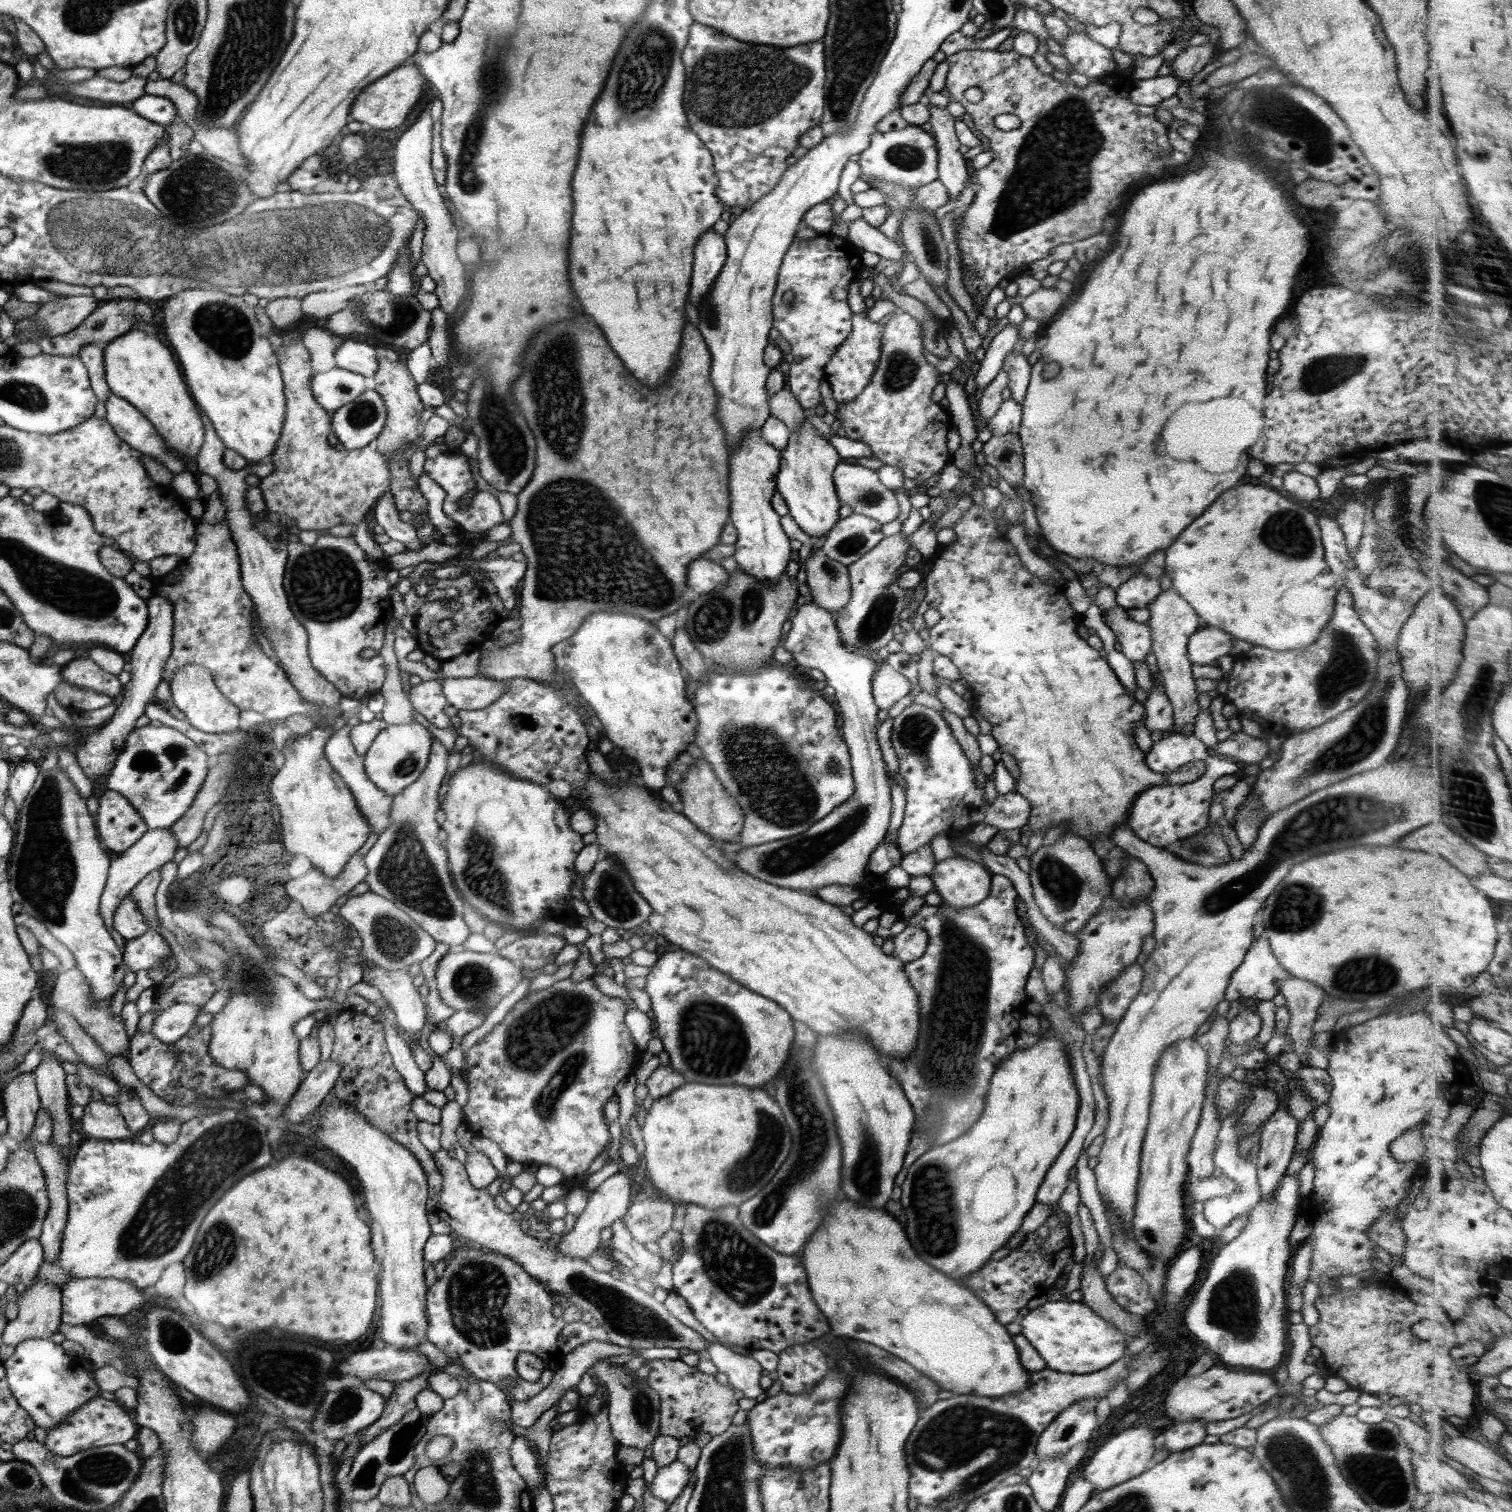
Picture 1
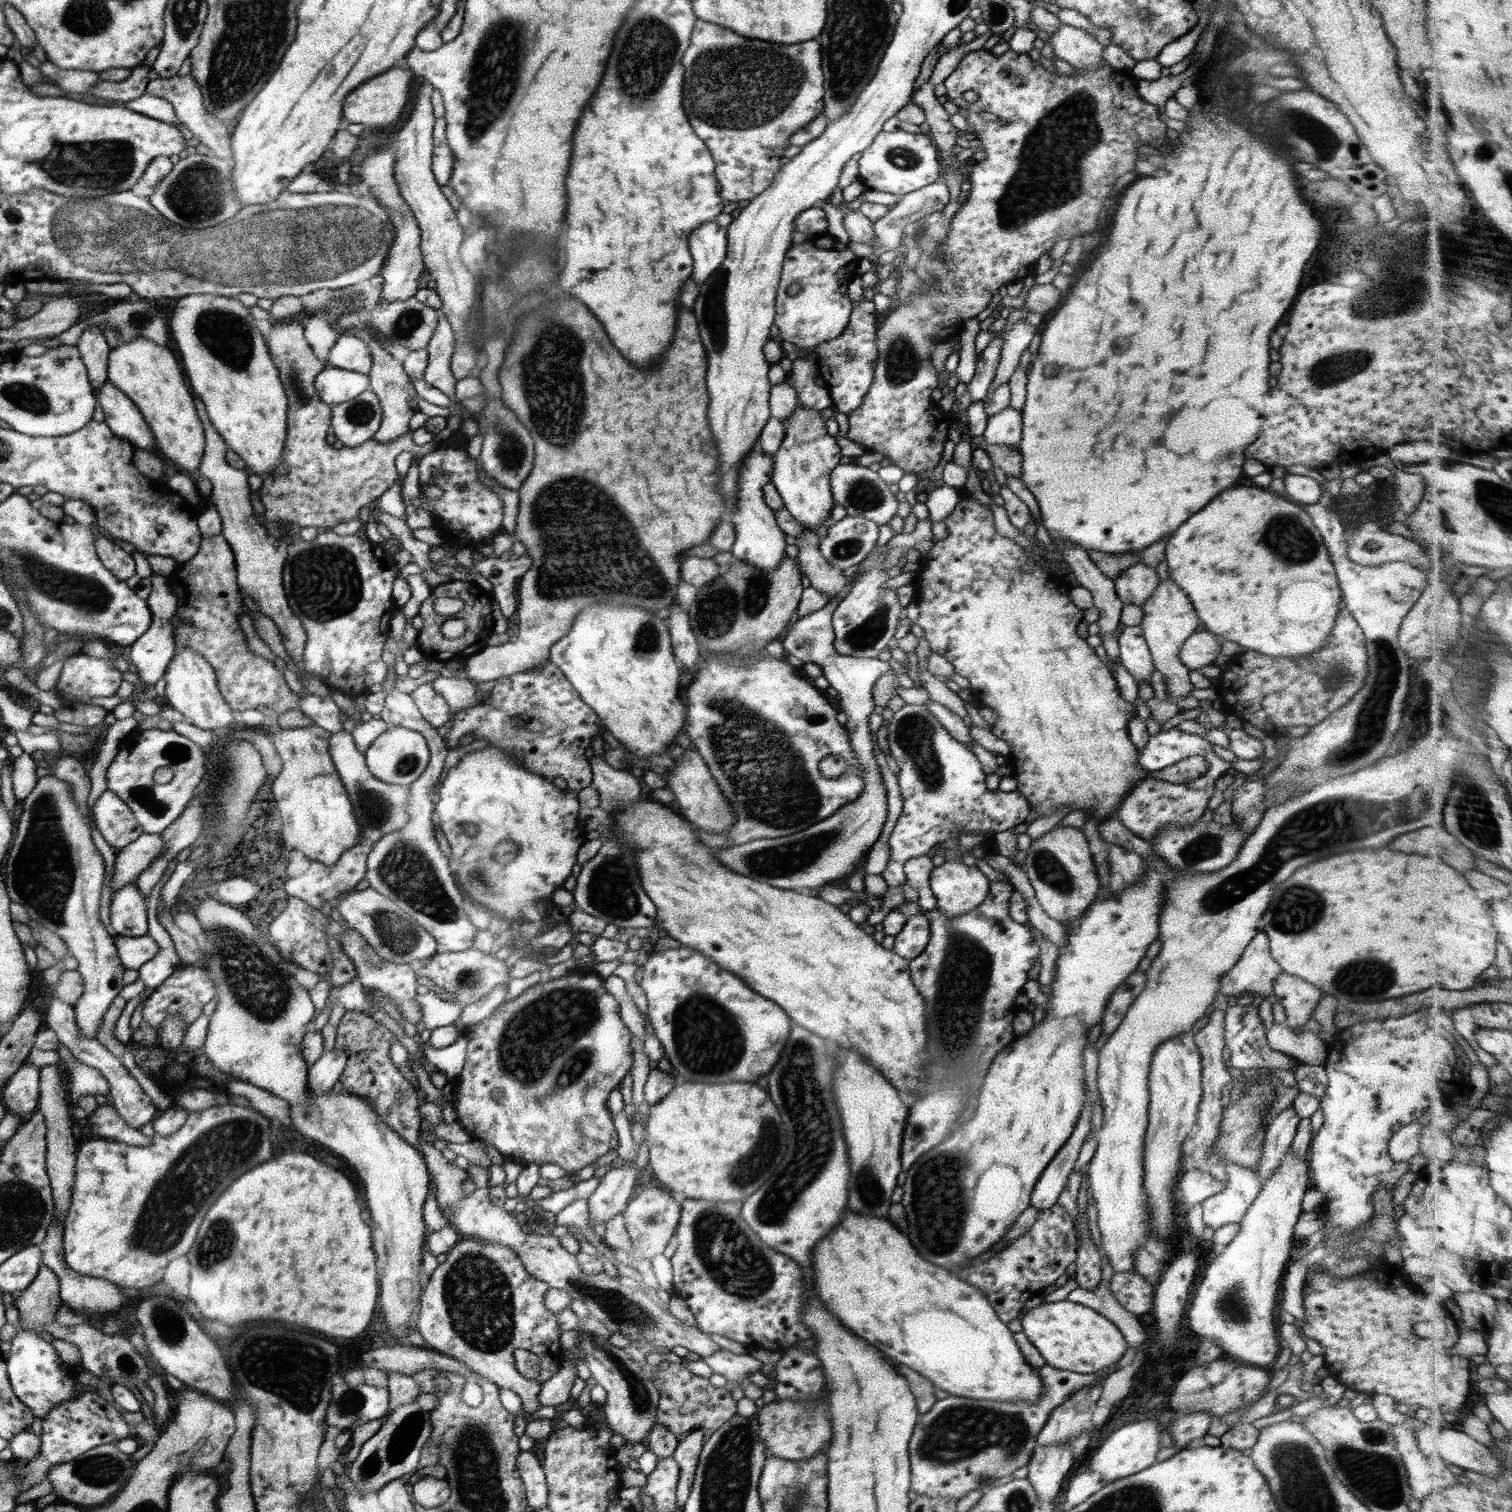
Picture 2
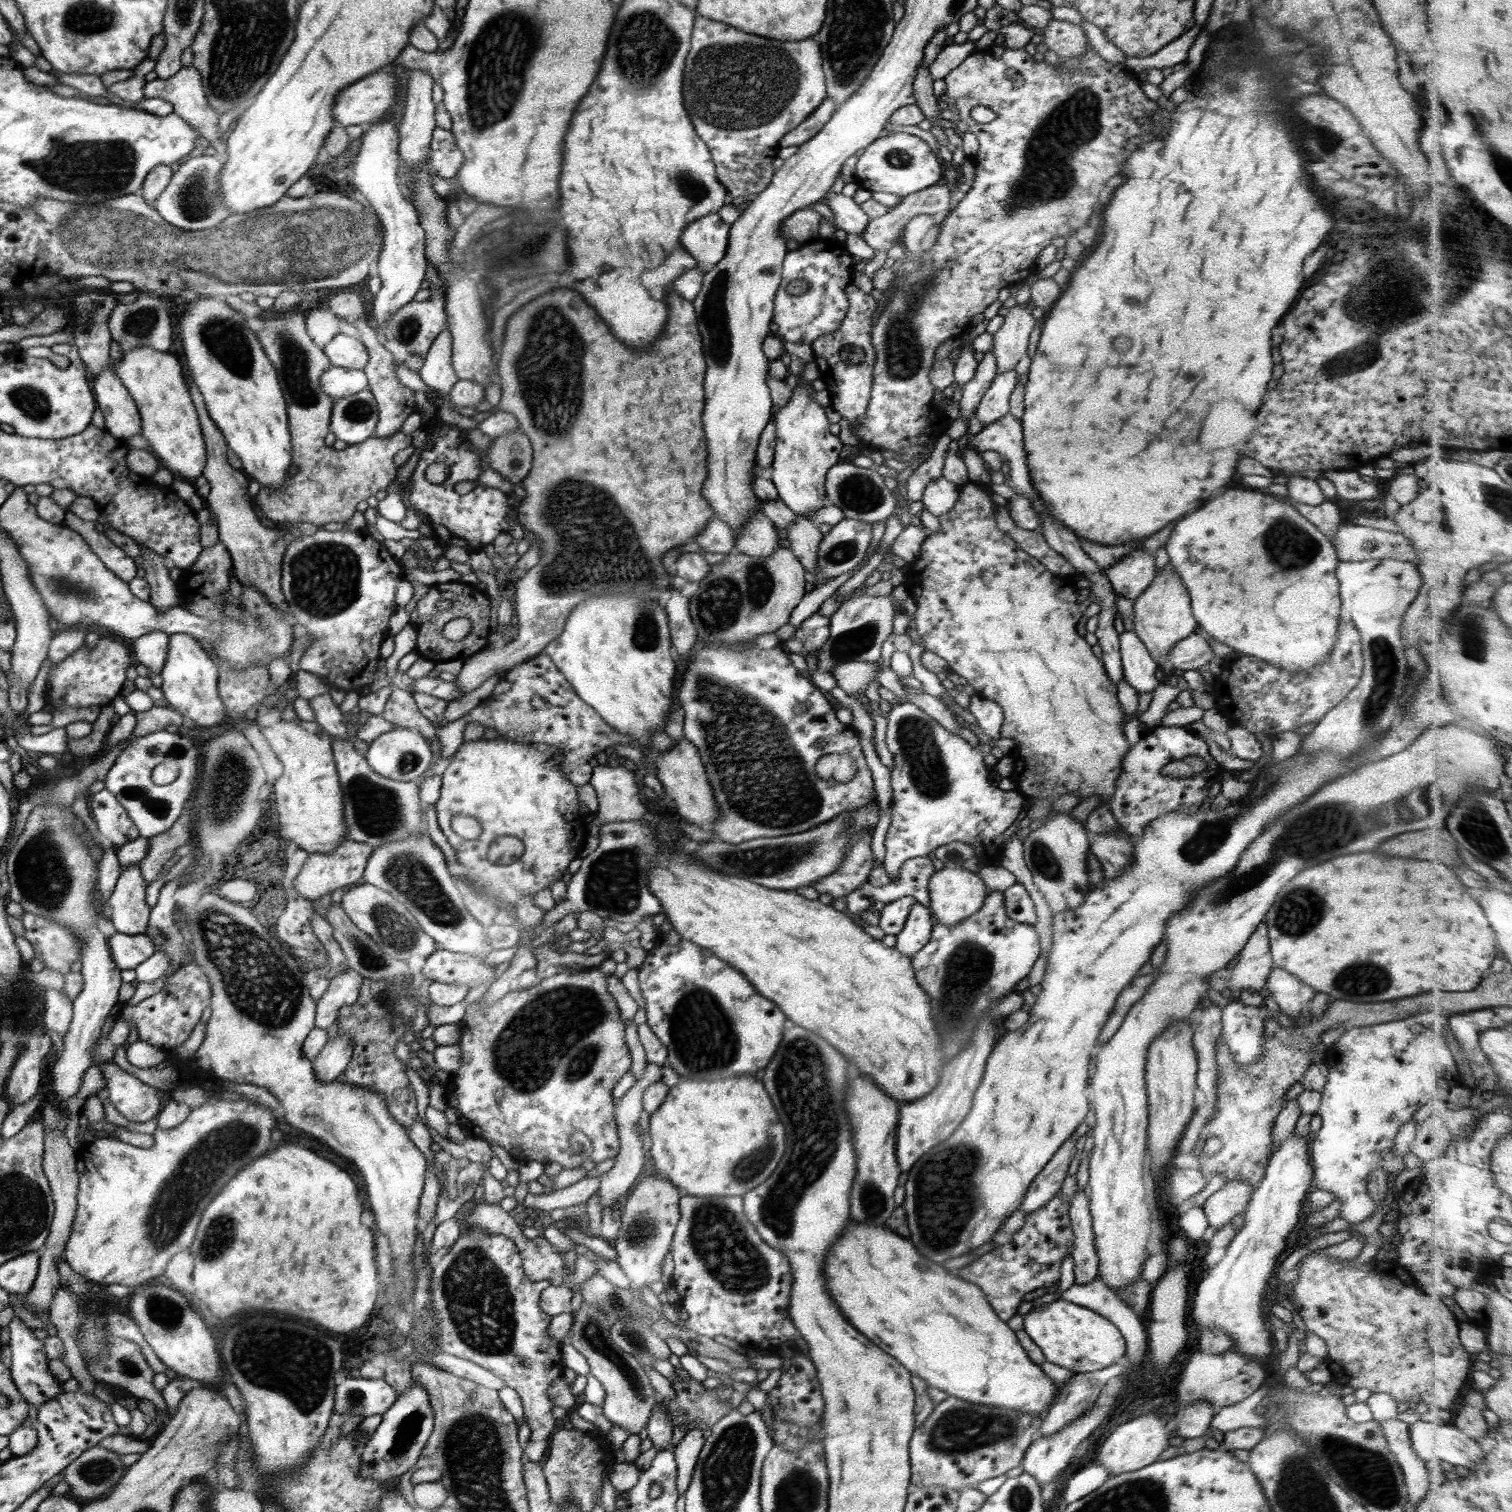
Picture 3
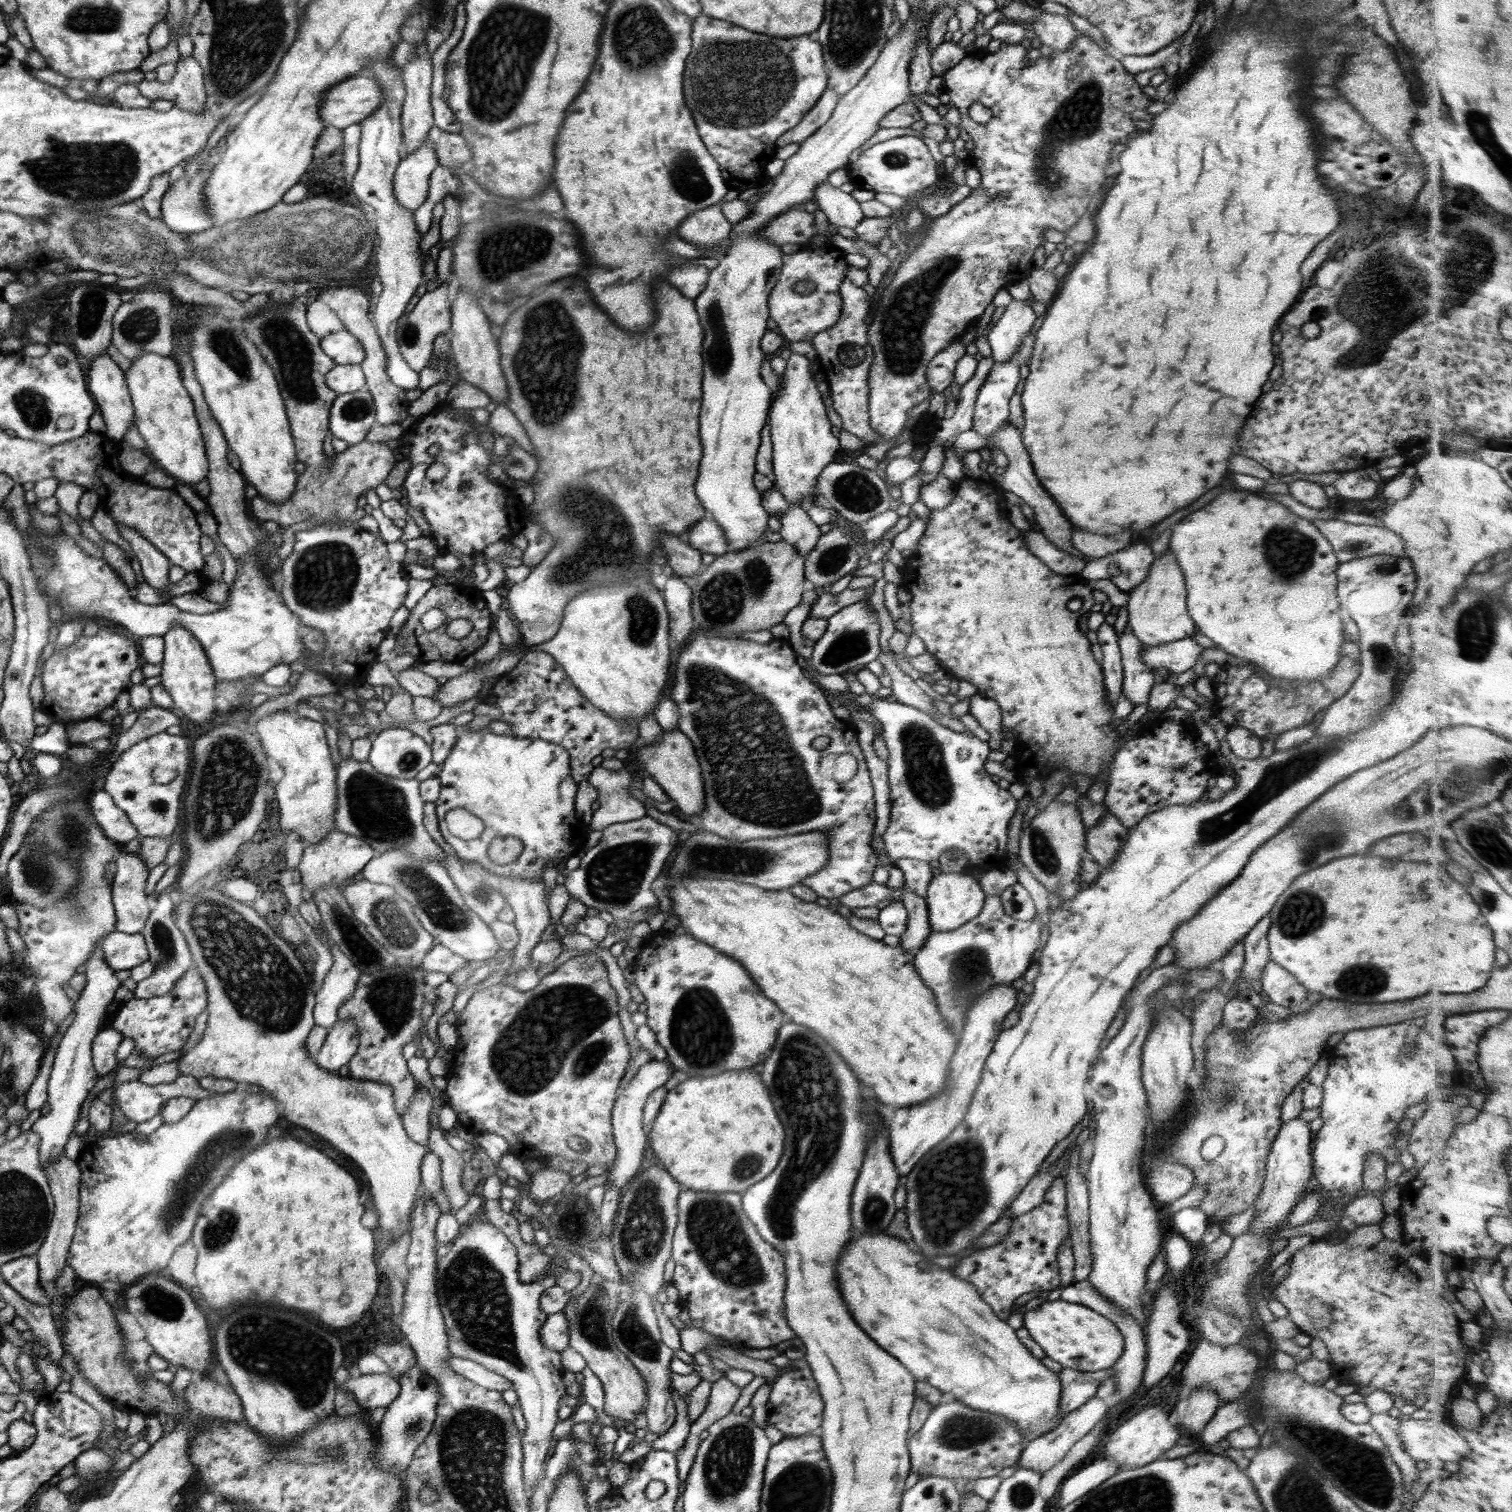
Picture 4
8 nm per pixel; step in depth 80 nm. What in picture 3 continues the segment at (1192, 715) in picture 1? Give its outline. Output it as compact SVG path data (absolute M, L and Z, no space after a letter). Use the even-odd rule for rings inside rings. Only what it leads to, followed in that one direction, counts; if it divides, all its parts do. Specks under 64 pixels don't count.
M1171 564L1164 569L1157 569L1154 580L1148 588L1136 597L1134 603L1134 632L1146 645L1150 656L1157 661L1159 666L1166 666L1164 658L1167 658L1170 649L1183 638L1190 636L1198 626L1192 616L1191 598L1184 583Z

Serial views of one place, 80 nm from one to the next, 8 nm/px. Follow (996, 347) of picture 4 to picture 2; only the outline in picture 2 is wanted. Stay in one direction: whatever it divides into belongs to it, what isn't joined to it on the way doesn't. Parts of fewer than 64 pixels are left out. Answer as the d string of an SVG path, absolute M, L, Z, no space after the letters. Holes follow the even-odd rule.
M1025 319L1015 323L1010 331L1002 333L1005 338L1003 338L1000 362L988 392L1007 382L1013 375L1019 365L1022 352L1030 346L1030 340L1034 338L1034 334L1036 334L1036 328L1028 325Z

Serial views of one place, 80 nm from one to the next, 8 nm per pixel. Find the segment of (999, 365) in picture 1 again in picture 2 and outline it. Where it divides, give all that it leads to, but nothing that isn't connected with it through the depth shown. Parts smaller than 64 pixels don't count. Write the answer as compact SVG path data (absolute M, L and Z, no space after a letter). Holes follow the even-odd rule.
M999 333L981 352L974 376L967 384L967 390L970 392L970 396L972 396L972 402L976 402L976 400L984 401L988 394L989 386L995 377L995 372L1000 362L999 358L1001 348L1003 347L1003 338L1005 336Z

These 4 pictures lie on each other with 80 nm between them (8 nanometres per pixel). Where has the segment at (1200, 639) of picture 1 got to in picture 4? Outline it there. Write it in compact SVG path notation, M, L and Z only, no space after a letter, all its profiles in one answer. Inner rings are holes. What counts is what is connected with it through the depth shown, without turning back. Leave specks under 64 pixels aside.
M1186 637L1168 643L1157 644L1156 646L1143 644L1142 660L1145 662L1145 665L1148 665L1152 670L1162 667L1166 668L1173 676L1177 676L1181 672L1186 672L1186 670L1194 668L1196 662L1200 660L1202 651L1202 646L1198 645L1192 637Z

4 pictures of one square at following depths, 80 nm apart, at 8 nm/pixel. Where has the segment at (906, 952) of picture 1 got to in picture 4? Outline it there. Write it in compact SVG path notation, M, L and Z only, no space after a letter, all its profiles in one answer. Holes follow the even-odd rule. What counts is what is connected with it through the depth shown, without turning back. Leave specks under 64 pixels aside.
M905 890L901 900L907 910L906 932L899 938L899 946L911 950L921 948L931 933L926 899Z

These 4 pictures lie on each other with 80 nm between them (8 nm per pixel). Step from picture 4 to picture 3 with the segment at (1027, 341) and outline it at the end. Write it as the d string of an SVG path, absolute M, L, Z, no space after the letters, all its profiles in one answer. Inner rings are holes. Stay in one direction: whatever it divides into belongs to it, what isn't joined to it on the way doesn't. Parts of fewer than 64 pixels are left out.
M1015 370L997 373L975 410L983 428L1009 414L1009 400L1017 380Z

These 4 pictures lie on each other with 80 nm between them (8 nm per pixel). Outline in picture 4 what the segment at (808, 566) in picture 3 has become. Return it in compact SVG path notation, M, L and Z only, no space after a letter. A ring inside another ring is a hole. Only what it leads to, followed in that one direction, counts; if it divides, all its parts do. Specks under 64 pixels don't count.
M788 503L788 511L780 517L782 540L792 545L804 558L820 539L819 527L810 520L807 507Z

